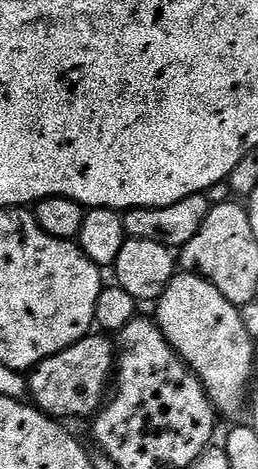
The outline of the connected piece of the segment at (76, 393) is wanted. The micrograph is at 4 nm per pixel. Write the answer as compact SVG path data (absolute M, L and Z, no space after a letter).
M88 334L73 346L61 350L32 368L29 373L29 396L34 407L52 418L63 416L94 417L103 407L113 373L117 367L117 348L106 335Z

